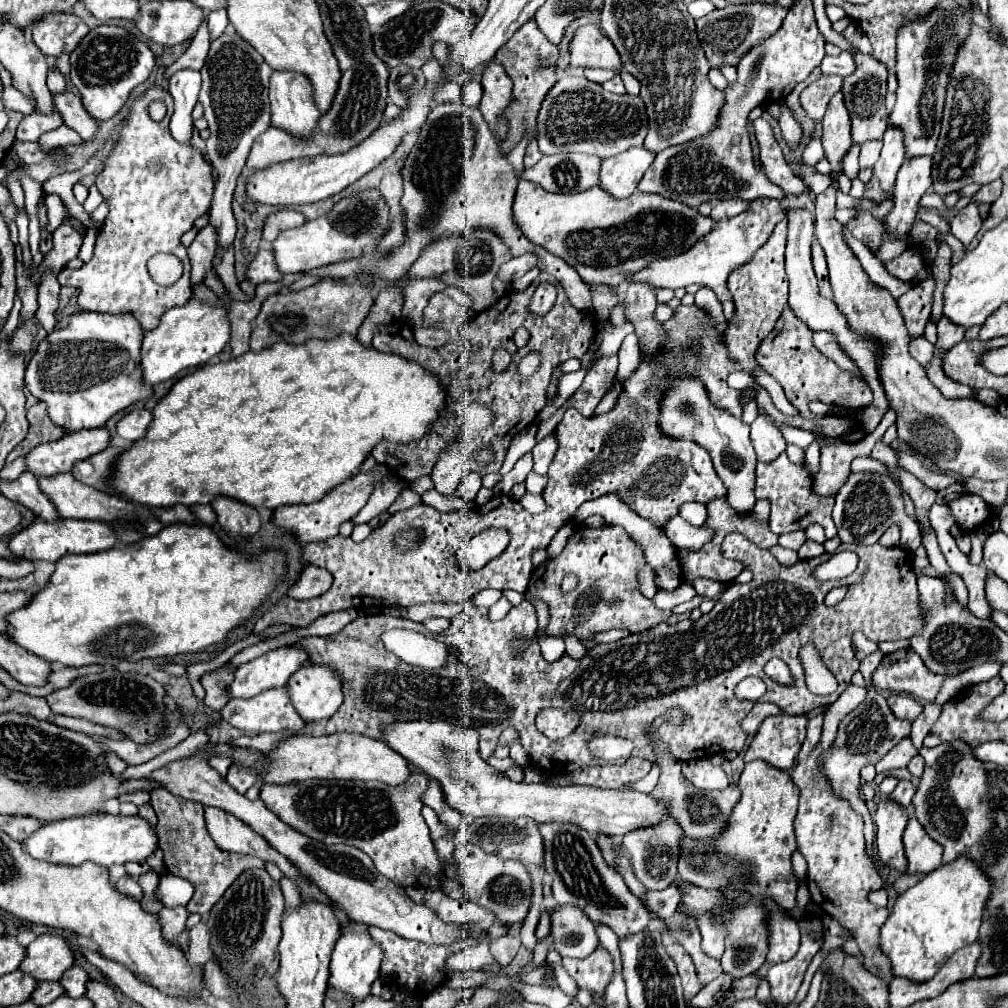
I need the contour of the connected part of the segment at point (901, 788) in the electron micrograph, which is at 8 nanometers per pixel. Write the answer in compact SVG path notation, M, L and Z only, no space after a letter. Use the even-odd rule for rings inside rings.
M901 780L901 782L899 782L899 786L897 786L891 794L887 794L887 796L883 796L883 798L885 798L885 800L889 800L889 802L899 804L899 806L903 806L903 808L907 808L907 806L911 806L913 794L915 794L915 788L911 786L911 782Z

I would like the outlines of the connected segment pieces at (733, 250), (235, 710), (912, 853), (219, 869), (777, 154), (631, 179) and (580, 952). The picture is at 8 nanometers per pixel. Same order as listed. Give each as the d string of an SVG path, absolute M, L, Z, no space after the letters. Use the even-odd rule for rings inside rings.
M757 198L739 216L721 220L717 224L717 228L711 232L711 236L699 240L699 244L695 244L695 248L691 248L691 252L671 256L667 260L657 260L655 264L649 264L647 268L633 274L631 280L643 280L643 282L653 284L655 288L671 288L671 290L685 288L689 284L705 284L717 294L717 298L723 304L723 310L727 314L733 308L731 296L727 292L727 276L733 270L737 270L739 266L747 264L755 256L755 252L761 248L761 244L765 244L769 240L775 224L781 218L783 218L783 206L779 204L779 200Z
M271 688L255 698L231 698L221 718L243 732L279 732L303 728L303 718L295 712L287 688Z
M911 816L907 822L903 844L909 862L907 874L929 874L941 866L943 848L935 840L931 840L931 836L925 832L915 816Z
M153 788L151 790L151 806L157 812L159 824L165 828L171 828L171 834L163 832L163 840L159 842L159 848L163 850L163 862L167 870L175 876L181 876L189 880L195 886L193 900L187 904L187 912L197 912L205 914L209 912L215 902L223 896L223 892L233 884L233 880L239 876L239 872L247 868L263 868L263 860L257 856L247 856L247 854L233 854L233 852L223 852L217 848L217 844L211 840L207 828L205 828L205 818L203 818L203 804L195 800L183 800L165 788Z
M757 118L753 122L753 126L755 126L755 136L757 136L757 142L759 142L759 150L761 150L759 158L761 158L761 166L763 166L765 176L773 184L781 186L789 194L803 194L803 192L807 192L807 186L803 184L803 180L797 178L791 172L789 164L785 162L783 152L781 152L779 144L777 144L777 140L773 136L773 130L771 130L769 122L765 118Z
M635 146L617 156L611 156L601 164L599 184L615 198L627 198L631 196L631 192L637 190L639 180L653 160L655 152L649 152L645 146Z
M569 904L555 906L555 912L551 914L551 926L555 948L561 956L583 958L599 946L593 922L587 920L579 908L573 908Z

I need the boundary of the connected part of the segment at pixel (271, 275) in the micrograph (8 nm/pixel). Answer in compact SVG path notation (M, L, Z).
M261 248L259 250L259 254L255 256L253 264L247 270L247 278L253 284L259 284L259 282L281 282L283 280L283 274L275 266L275 256L273 256L271 248Z

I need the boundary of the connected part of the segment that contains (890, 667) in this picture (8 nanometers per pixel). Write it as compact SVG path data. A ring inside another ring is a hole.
M905 650L883 658L881 666L873 674L873 688L911 694L923 702L933 702L943 680L943 676L931 674L915 652Z

